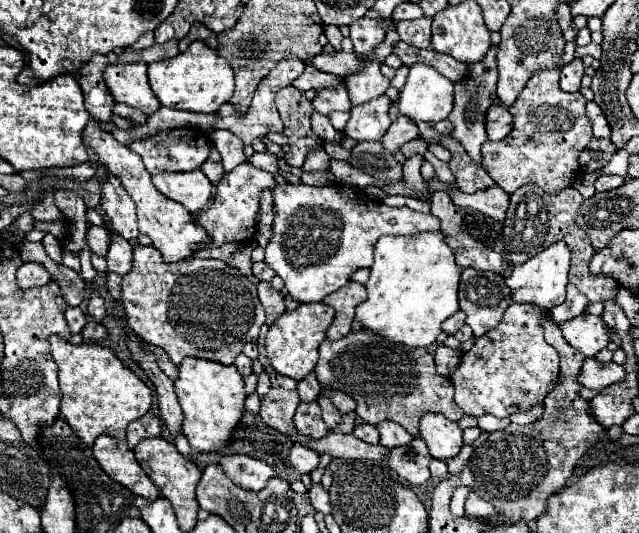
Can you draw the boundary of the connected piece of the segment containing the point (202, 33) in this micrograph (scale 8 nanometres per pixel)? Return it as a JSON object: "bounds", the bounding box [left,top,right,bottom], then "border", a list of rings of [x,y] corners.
{"bounds":[179,24,215,50],"border":[[[191,24],[191,30],[189,30],[189,34],[183,38],[183,40],[179,40],[179,44],[181,44],[181,50],[187,46],[187,44],[191,44],[191,42],[195,42],[195,40],[203,40],[203,42],[215,42],[215,34],[209,30],[209,28],[205,28],[205,24]]]}

